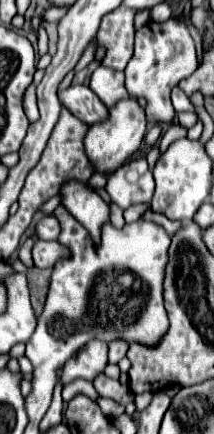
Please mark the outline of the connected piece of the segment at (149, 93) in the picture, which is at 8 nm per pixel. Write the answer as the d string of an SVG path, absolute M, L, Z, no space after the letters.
M174 17L164 23L150 21L136 31L134 55L126 67L126 91L130 93L130 97L148 99L148 123L172 123L174 107L170 101L170 91L174 85L180 83L180 79L188 77L196 67L196 47L186 23Z

